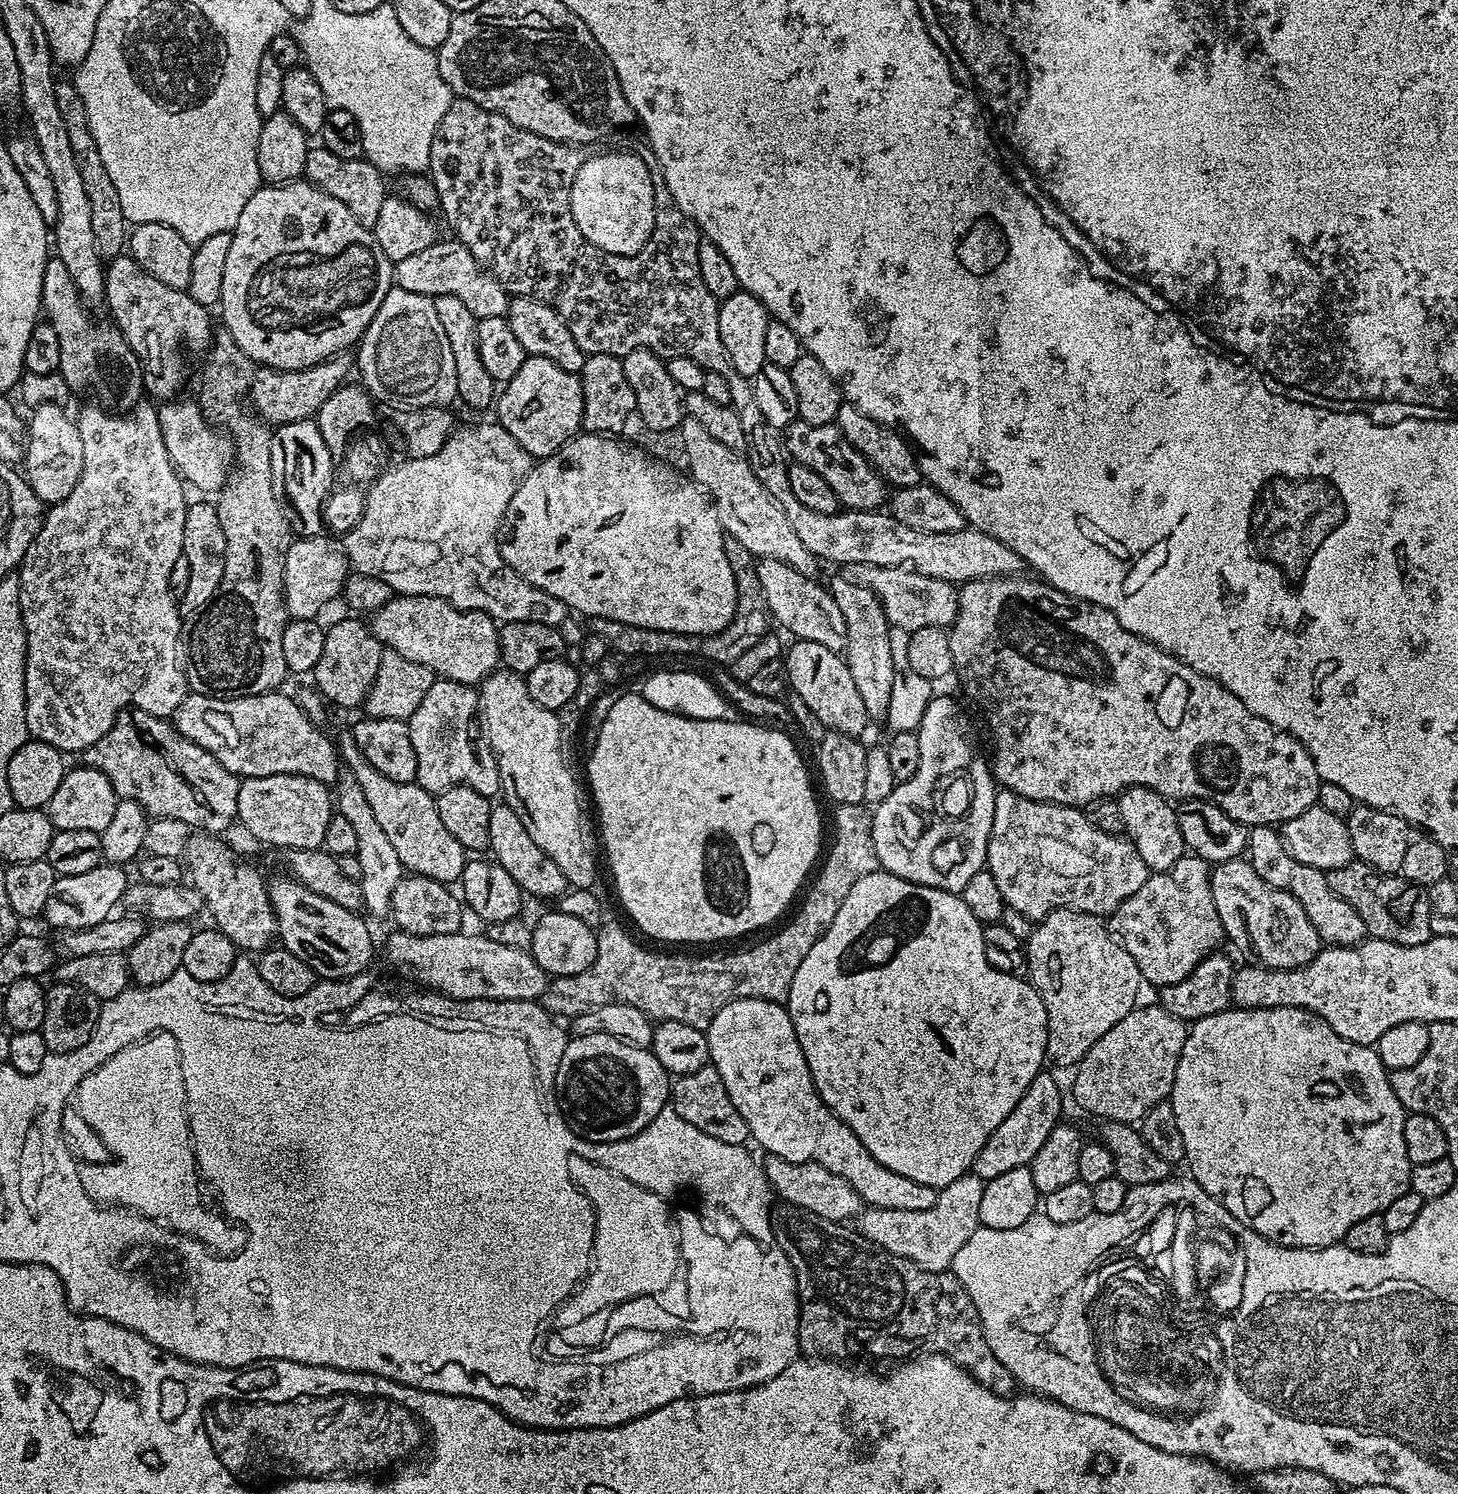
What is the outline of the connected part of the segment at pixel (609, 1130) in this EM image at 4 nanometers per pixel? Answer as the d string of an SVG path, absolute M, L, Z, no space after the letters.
M595 1032L594 1034L586 1034L585 1036L572 1036L568 1041L566 1050L562 1054L562 1058L558 1062L558 1070L556 1071L556 1101L560 1107L560 1113L570 1126L570 1130L576 1136L581 1136L583 1140L589 1140L590 1142L618 1142L619 1140L630 1138L634 1134L641 1132L646 1126L650 1126L650 1122L654 1122L656 1115L663 1110L669 1103L669 1100L670 1073L664 1069L662 1062L658 1062L658 1058L654 1058L654 1054L649 1049L627 1044L625 1040L619 1040L610 1034Z

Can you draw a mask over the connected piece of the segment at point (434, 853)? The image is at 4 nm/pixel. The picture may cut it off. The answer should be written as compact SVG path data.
M344 730L338 740L338 754L347 771L362 786L362 794L366 794L366 802L370 802L370 810L374 810L374 818L382 826L388 841L398 854L398 862L414 876L425 876L439 884L455 885L464 873L466 849L458 842L458 838L450 835L442 818L438 815L436 796L427 792L421 784L395 784L386 778L358 750L351 731Z

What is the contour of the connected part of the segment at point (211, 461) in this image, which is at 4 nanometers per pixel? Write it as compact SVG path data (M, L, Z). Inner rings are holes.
M173 398L159 405L156 417L166 442L166 454L180 473L181 480L192 484L200 492L219 493L228 480L230 471L230 444L225 433L213 428L195 399ZM192 483L192 484L191 484Z

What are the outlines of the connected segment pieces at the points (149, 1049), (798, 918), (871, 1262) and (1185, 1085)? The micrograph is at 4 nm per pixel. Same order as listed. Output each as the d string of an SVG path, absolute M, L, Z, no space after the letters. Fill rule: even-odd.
M155 1032L145 1040L124 1047L113 1058L107 1059L82 1080L73 1093L77 1107L87 1117L95 1130L107 1144L119 1153L119 1163L105 1167L85 1164L83 1172L84 1187L91 1197L102 1200L116 1200L131 1205L136 1210L149 1212L149 1216L165 1218L208 1244L216 1244L216 1248L224 1248L224 1252L232 1252L232 1248L240 1248L240 1232L232 1232L232 1228L224 1228L224 1220L212 1220L208 1212L203 1212L196 1194L196 1181L192 1171L192 1156L188 1150L188 1137L185 1132L183 1104L181 1101L182 1062L178 1050L178 1042L168 1032Z
M863 803L856 805L835 805L834 811L836 813L832 816L832 849L827 852L823 857L822 863L819 865L818 871L815 873L814 879L811 881L810 887L803 893L802 899L799 901L800 909L796 913L793 911L791 913L792 921L789 924L781 923L773 936L768 936L765 940L760 940L757 944L752 944L749 948L740 948L737 952L728 952L725 956L667 956L664 952L651 952L648 948L643 948L626 929L620 928L620 924L616 920L605 919L601 923L600 927L595 929L596 933L596 957L594 962L590 966L586 966L586 970L582 970L582 974L574 974L573 976L557 976L555 978L549 979L546 990L541 994L539 998L539 1004L544 1007L547 1012L552 1013L553 1017L561 1018L560 1016L565 1016L565 1018L571 1018L582 1012L589 1012L591 1008L597 1008L603 1004L611 1004L613 1002L618 1004L625 1004L626 1006L638 1006L645 1012L653 1022L659 1022L661 1020L673 1020L674 1022L686 1022L686 1026L694 1026L695 1028L702 1028L707 1030L710 1026L712 1019L718 1014L718 1010L722 1010L724 1004L730 1003L732 1000L745 1000L747 996L750 998L758 998L759 1000L772 1000L776 1004L784 1004L788 999L788 991L790 990L790 982L794 982L794 974L798 974L798 966L802 966L802 958L806 958L806 954L810 954L810 946L814 946L814 942L818 942L818 938L822 938L822 934L830 926L830 922L834 922L834 914L838 914L838 909L842 907L842 901L846 898L846 894L850 894L851 888L854 886L854 882L858 882L858 878L866 878L866 874L877 871L880 868L880 863L876 857L876 851L874 850L874 842L872 841L872 812L869 811Z
M789 1206L782 1216L783 1226L779 1228L777 1240L796 1275L800 1311L797 1342L799 1351L805 1357L835 1358L844 1362L852 1358L848 1356L873 1356L876 1360L885 1356L891 1362L900 1362L911 1357L915 1348L924 1348L920 1350L937 1356L948 1356L959 1368L965 1368L979 1384L992 1392L1000 1396L1013 1395L1014 1381L1010 1370L1006 1370L1006 1366L994 1358L994 1350L986 1346L978 1310L974 1310L970 1294L966 1294L962 1282L958 1282L951 1271L931 1272L920 1268L906 1258L890 1254L851 1227L830 1227L829 1221L801 1208Z
M1229 1006L1225 1012L1210 1014L1210 1018L1195 1021L1188 1029L1186 1046L1182 1046L1182 1058L1178 1058L1178 1070L1174 1074L1174 1086L1170 1103L1178 1131L1186 1146L1184 1160L1191 1179L1206 1190L1242 1226L1254 1230L1262 1238L1273 1240L1283 1248L1325 1248L1343 1241L1346 1230L1361 1218L1383 1214L1386 1206L1410 1190L1412 1163L1406 1158L1406 1137L1402 1135L1406 1115L1398 1094L1392 1089L1392 1077L1378 1058L1375 1047L1350 1042L1334 1030L1320 1016L1305 1008L1238 1008Z

